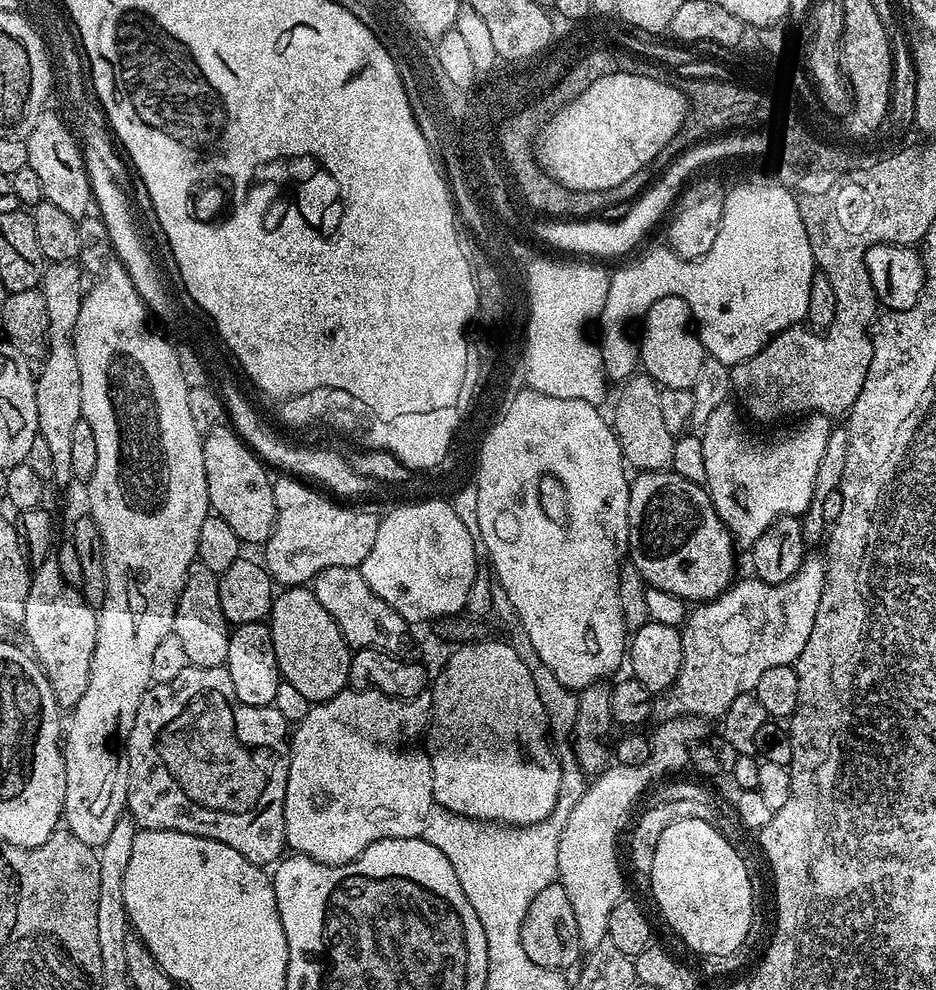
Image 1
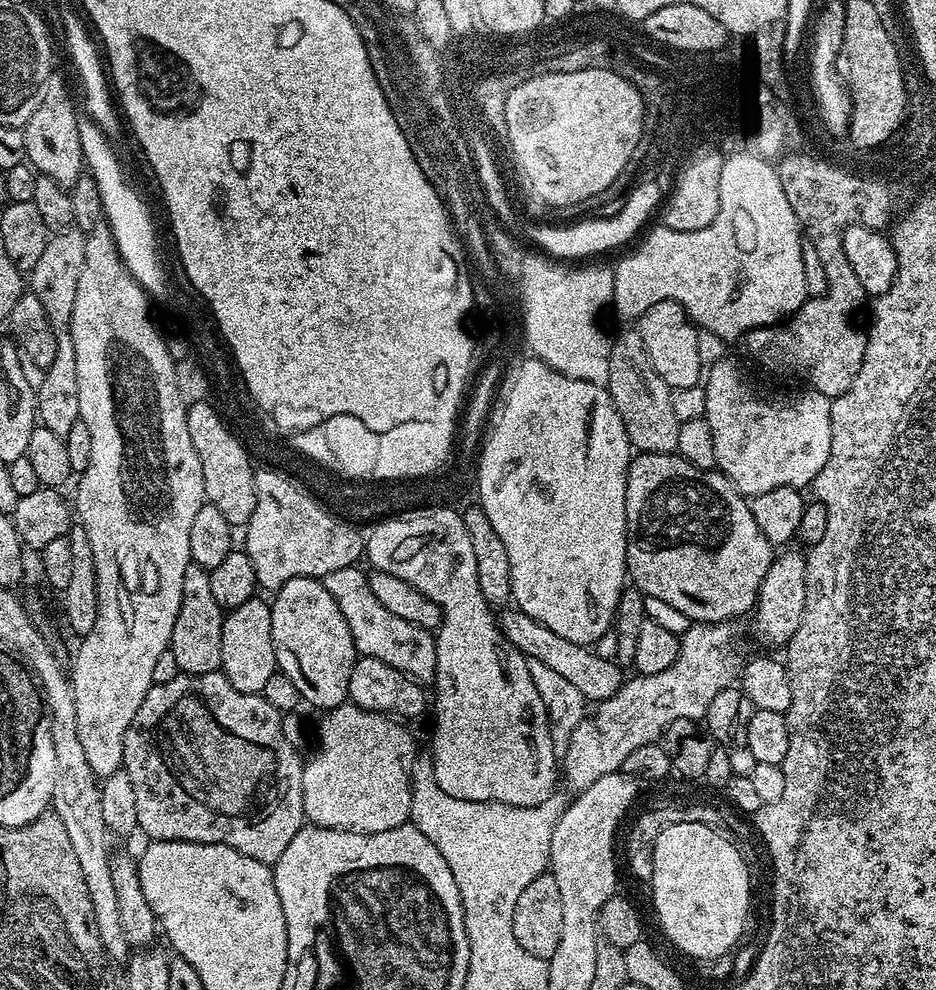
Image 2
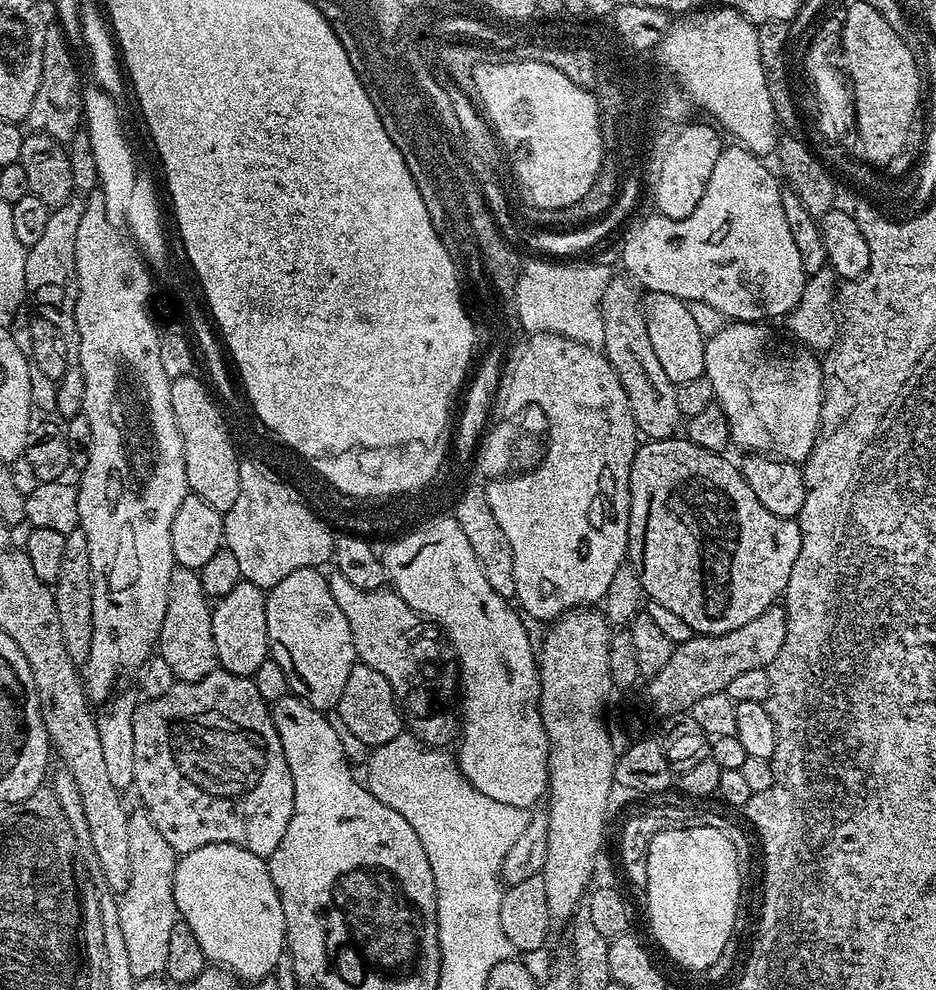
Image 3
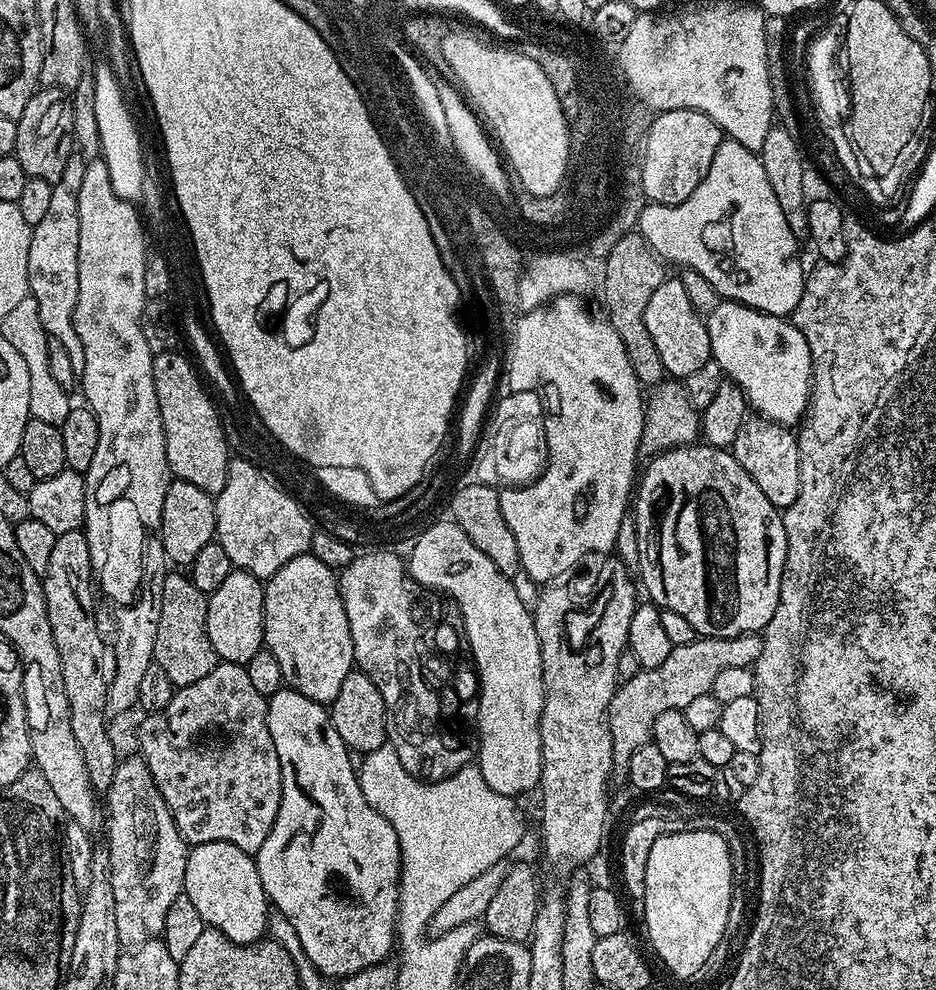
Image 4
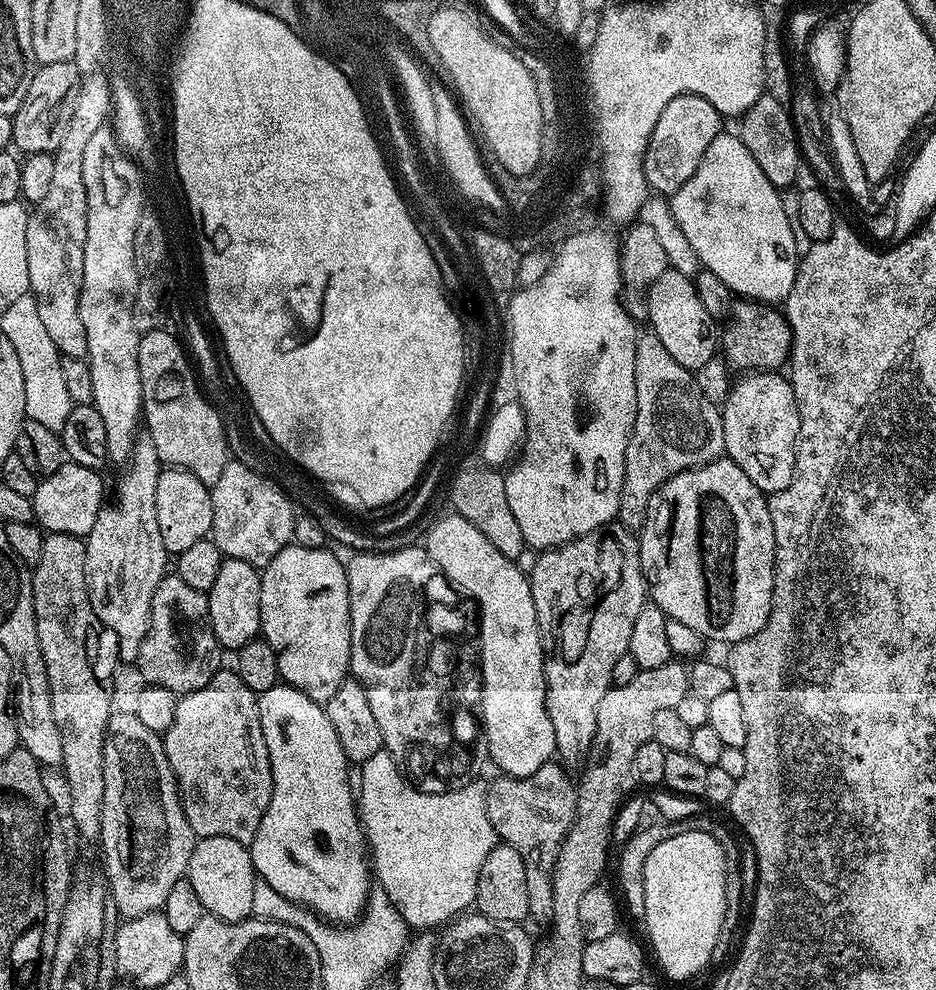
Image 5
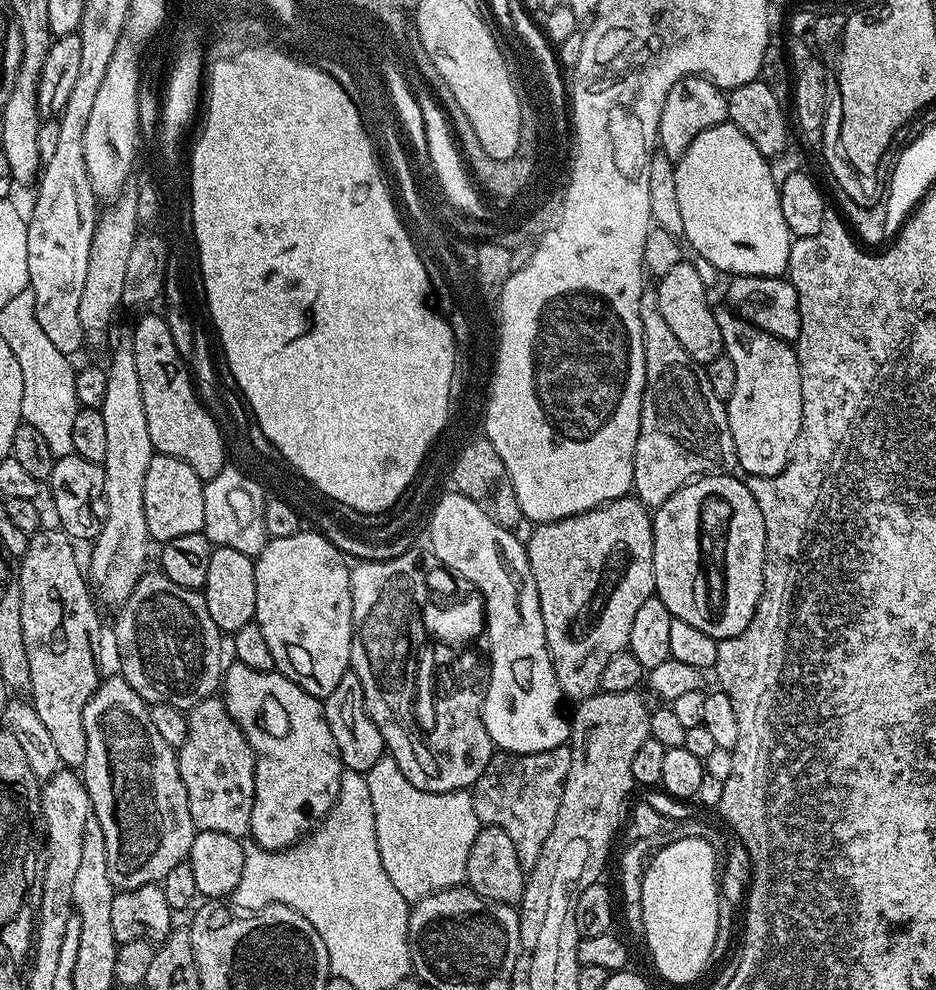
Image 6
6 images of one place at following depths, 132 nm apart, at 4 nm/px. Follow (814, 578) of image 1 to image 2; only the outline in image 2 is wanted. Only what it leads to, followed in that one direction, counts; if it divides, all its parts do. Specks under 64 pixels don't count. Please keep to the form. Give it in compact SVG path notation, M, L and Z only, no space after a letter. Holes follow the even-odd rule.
M693 623L680 639L678 658L670 669L659 674L633 675L625 679L624 684L610 698L597 703L596 712L585 715L578 726L572 728L568 736L567 750L562 753L560 770L562 780L573 791L579 794L588 789L599 778L619 771L626 758L639 747L657 743L671 722L678 720L700 720L709 710L710 703L722 689L731 687L739 677L744 664L741 658L736 636L729 623L698 624Z

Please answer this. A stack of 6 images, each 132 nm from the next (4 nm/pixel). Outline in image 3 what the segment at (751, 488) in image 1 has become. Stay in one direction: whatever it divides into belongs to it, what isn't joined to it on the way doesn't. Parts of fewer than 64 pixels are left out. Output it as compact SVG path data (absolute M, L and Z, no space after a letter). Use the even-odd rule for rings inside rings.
M728 322L718 334L704 341L704 375L714 386L715 403L726 414L732 444L745 448L748 454L763 454L777 460L803 465L814 450L820 436L820 415L824 401L824 370L822 360L813 349L799 343L772 348L776 340L764 322Z

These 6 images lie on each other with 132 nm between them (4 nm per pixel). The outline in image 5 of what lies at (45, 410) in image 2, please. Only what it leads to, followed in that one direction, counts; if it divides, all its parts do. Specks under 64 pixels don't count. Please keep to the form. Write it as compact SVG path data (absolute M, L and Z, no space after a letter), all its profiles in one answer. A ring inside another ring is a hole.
M97 70L89 72L81 79L80 89L76 92L74 114L70 114L70 127L58 150L51 153L54 158L54 175L50 178L50 187L46 190L46 198L38 202L28 212L26 222L26 263L29 266L30 295L38 302L38 314L50 334L50 339L61 356L85 358L88 354L86 346L86 329L82 327L82 314L78 314L78 298L82 286L82 258L86 246L86 178L82 178L82 158L86 155L86 146L90 143L90 134L94 130L105 127L113 115L112 90L107 75Z

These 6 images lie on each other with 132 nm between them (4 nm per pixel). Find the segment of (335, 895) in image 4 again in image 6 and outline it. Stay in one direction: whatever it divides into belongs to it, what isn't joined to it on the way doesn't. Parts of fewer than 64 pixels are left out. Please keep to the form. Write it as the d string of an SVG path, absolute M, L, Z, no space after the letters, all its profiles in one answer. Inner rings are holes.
M235 662L229 664L229 668L227 665L222 672L222 699L230 718L234 718L234 722L250 742L252 753L256 755L256 801L250 814L250 836L263 848L279 852L281 848L290 848L303 840L335 804L342 771L338 746L324 717L323 703L317 697L302 690L302 686L298 686L281 672L259 672L250 670L250 666Z

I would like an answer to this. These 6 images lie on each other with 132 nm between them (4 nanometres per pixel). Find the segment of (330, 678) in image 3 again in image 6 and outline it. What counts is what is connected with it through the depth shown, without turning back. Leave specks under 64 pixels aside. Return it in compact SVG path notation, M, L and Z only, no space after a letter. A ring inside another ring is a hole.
M301 530L286 538L271 537L255 561L254 623L266 637L270 654L274 654L275 671L302 686L311 696L328 697L342 674L350 671L352 659L349 561L315 530Z

